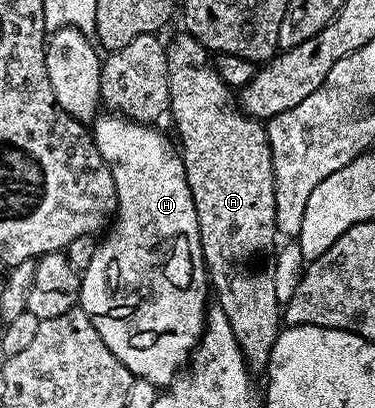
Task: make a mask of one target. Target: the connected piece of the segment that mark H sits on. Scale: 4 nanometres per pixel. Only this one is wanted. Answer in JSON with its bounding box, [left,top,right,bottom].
[80,113,208,389]

